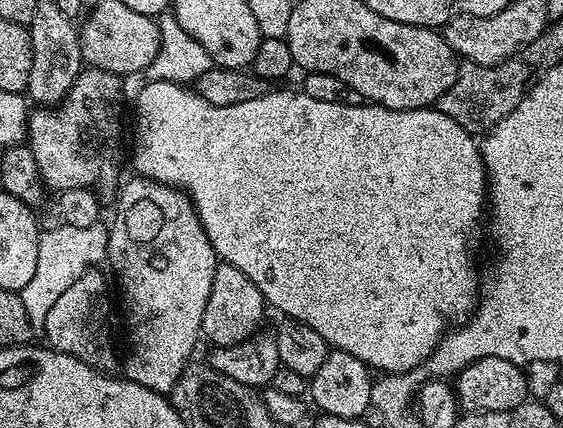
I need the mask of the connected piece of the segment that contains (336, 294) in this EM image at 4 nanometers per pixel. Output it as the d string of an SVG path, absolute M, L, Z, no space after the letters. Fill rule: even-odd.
M147 81L144 86L138 94L138 99L134 102L134 166L138 169L135 171L143 178L150 178L154 182L165 182L167 186L176 186L179 190L184 190L189 194L190 199L194 201L194 207L198 209L200 220L204 224L204 232L208 232L208 240L212 244L212 248L218 253L219 259L240 268L240 272L244 272L244 276L248 276L248 280L252 280L252 284L256 284L256 288L260 288L267 307L274 309L275 306L282 313L282 316L308 324L308 328L312 328L312 332L320 332L320 336L324 336L327 347L348 352L348 356L356 356L356 360L369 366L371 371L385 372L386 374L404 374L407 370L418 370L421 367L421 362L423 365L430 355L438 349L438 343L442 341L447 331L459 320L465 320L474 313L480 297L480 278L478 282L478 270L474 267L474 254L470 251L470 241L473 240L474 233L477 232L482 218L484 222L484 211L488 206L488 179L486 165L482 162L482 151L475 135L469 134L464 128L460 128L460 124L456 124L456 120L452 120L452 116L444 116L444 112L440 112L437 108L393 110L373 104L351 104L348 102L324 104L324 100L312 100L312 96L301 92L293 94L290 90L274 89L256 100L244 100L240 104L232 104L231 106L213 106L208 104L208 100L202 98L197 89L191 88L189 85Z

